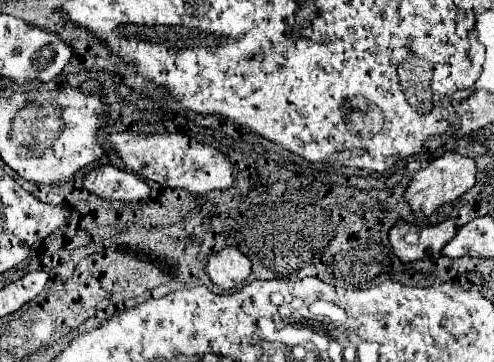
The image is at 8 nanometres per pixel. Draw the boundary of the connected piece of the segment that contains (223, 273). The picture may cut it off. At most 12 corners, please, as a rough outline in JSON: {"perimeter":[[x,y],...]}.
{"perimeter":[[230,246],[208,258],[216,286],[232,290],[250,276],[252,262]]}

